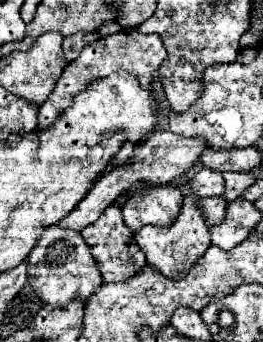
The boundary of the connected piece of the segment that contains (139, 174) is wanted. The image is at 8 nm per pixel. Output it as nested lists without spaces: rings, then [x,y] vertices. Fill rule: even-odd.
[[[154,131],[144,143],[140,143],[138,147],[134,147],[134,153],[130,157],[130,161],[122,167],[116,167],[112,171],[108,171],[106,175],[102,175],[98,179],[98,183],[94,183],[94,187],[86,193],[86,199],[82,199],[82,203],[78,203],[78,207],[74,207],[74,211],[70,215],[66,215],[66,219],[62,219],[62,223],[58,223],[62,229],[72,229],[72,231],[82,231],[84,227],[92,225],[102,211],[114,203],[122,193],[126,195],[130,187],[138,185],[138,183],[158,183],[158,185],[166,185],[170,183],[176,175],[186,173],[188,169],[192,169],[202,151],[208,149],[206,141],[202,141],[200,137],[182,137],[182,135],[174,135],[172,131]]]

